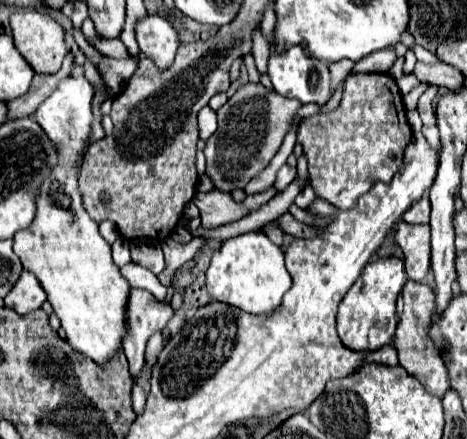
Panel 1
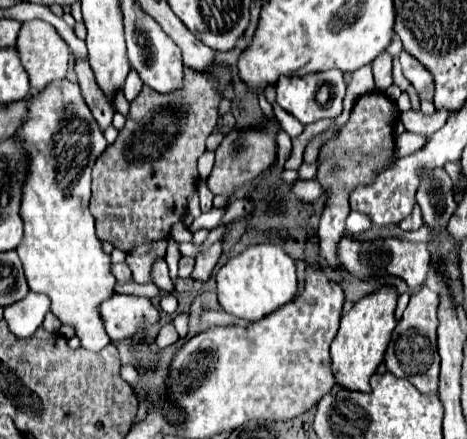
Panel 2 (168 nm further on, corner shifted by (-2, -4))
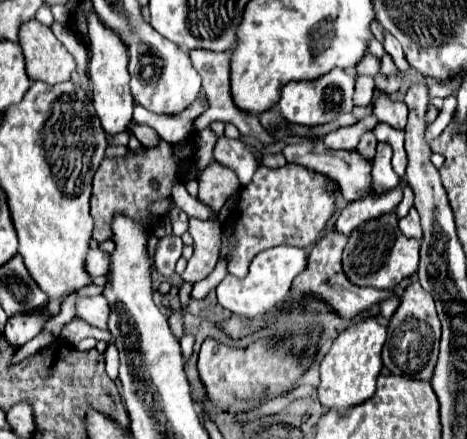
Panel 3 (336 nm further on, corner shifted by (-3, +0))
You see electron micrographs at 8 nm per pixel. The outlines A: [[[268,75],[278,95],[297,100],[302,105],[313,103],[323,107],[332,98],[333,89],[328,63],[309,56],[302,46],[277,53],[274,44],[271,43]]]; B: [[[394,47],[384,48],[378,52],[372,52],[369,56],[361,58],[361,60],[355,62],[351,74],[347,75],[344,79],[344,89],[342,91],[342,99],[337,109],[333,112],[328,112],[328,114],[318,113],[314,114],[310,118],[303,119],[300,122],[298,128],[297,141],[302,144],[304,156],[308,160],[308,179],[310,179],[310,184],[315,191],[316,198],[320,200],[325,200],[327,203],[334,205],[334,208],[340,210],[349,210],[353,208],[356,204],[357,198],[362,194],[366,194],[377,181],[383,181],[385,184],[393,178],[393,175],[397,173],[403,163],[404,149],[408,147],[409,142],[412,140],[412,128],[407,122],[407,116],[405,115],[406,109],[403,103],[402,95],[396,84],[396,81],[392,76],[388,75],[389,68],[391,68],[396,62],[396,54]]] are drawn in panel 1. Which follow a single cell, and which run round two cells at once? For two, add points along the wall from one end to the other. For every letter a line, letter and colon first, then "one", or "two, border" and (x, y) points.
A: one
B: two, border (387, 73), (354, 72), (351, 74)

